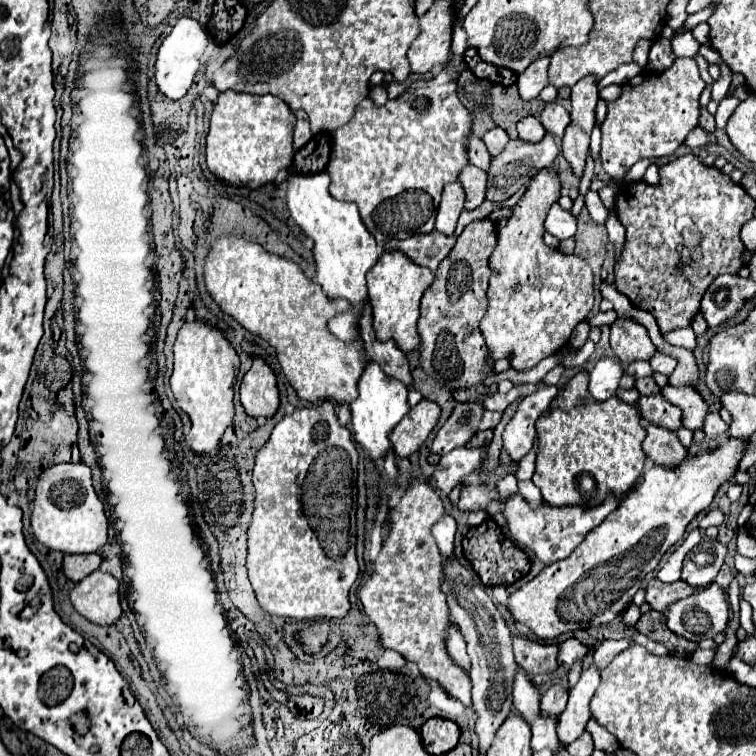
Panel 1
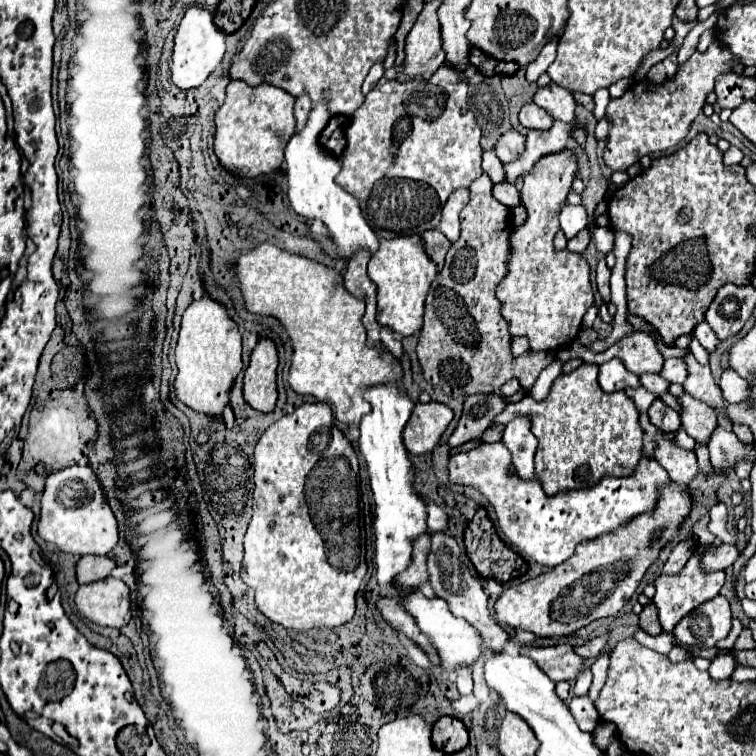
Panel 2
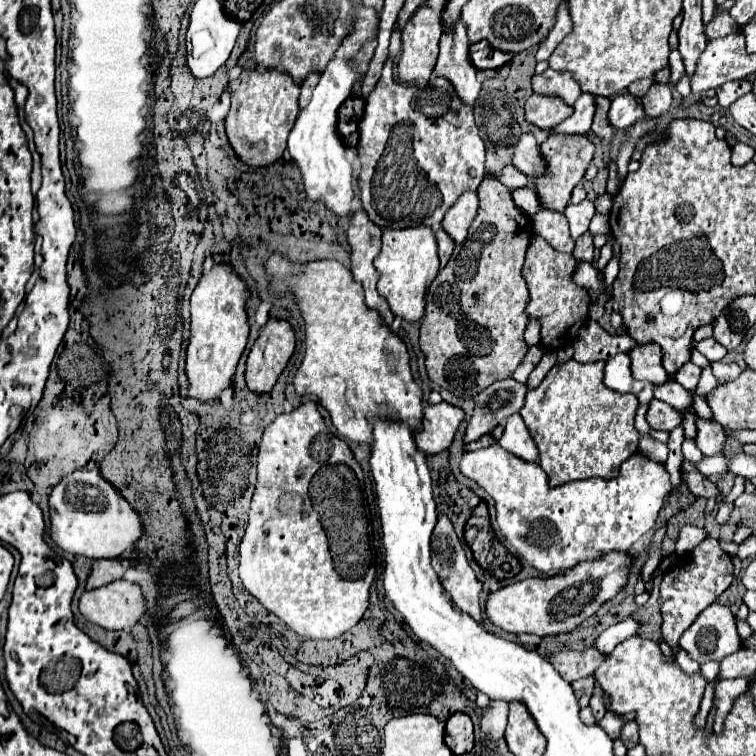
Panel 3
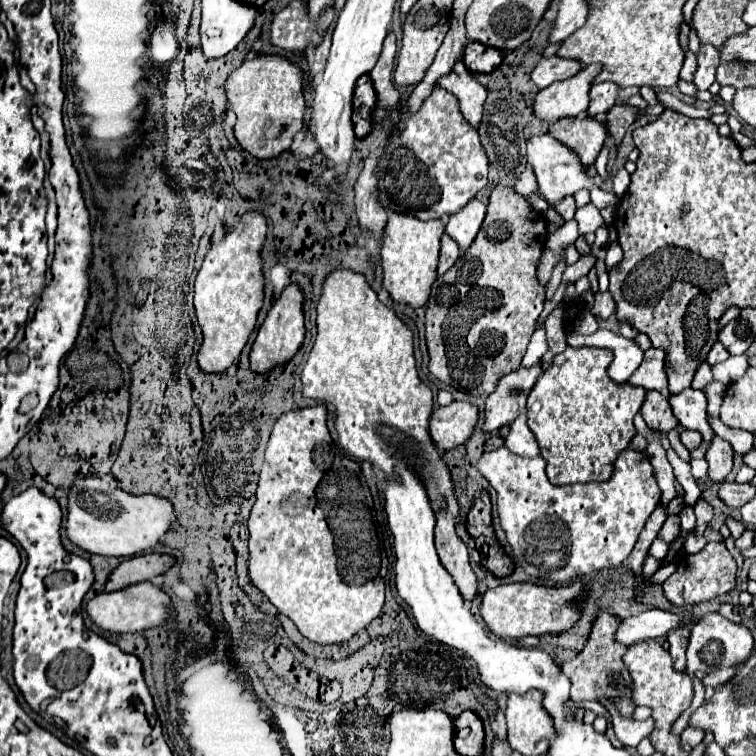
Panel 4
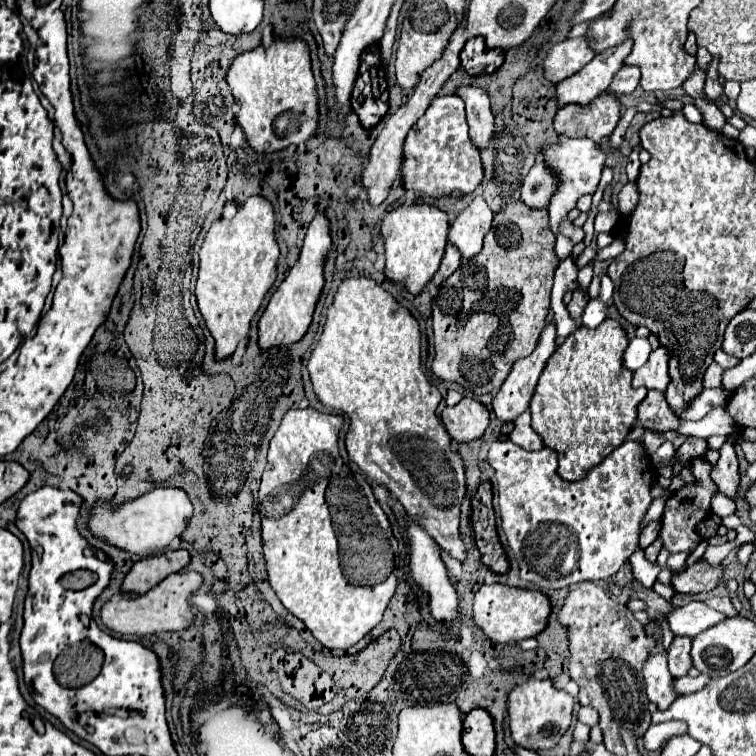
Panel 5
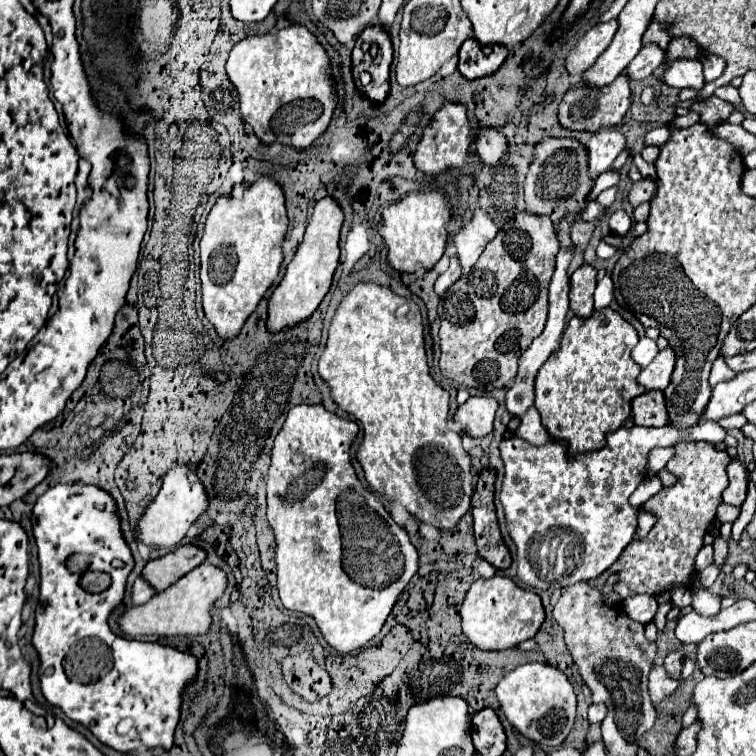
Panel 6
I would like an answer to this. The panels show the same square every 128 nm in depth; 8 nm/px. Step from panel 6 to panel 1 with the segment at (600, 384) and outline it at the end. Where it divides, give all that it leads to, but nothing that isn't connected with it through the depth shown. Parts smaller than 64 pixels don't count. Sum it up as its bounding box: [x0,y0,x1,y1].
[478,372,646,508]

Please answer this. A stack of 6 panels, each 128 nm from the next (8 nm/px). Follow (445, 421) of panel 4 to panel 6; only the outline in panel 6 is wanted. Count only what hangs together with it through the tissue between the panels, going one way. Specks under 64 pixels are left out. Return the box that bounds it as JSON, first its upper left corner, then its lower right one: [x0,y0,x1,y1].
[454,396,498,438]

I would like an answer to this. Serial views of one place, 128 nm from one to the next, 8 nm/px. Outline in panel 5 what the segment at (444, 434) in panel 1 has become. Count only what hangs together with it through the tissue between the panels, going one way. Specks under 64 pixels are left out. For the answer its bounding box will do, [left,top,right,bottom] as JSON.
[492,322,556,422]

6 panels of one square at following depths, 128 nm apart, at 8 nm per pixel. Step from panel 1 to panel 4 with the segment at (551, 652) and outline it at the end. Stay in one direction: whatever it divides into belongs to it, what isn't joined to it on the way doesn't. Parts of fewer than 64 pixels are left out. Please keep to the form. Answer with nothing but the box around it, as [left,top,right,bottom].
[560,608,636,718]

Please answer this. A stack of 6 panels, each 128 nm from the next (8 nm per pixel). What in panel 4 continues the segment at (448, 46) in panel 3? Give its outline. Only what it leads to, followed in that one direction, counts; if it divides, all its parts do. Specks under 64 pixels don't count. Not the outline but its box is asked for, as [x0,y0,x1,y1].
[438,60,486,128]

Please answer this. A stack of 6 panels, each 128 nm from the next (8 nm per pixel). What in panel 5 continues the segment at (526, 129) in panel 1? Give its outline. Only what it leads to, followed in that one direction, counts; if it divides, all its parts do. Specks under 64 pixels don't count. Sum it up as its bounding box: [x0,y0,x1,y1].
[556,40,632,108]

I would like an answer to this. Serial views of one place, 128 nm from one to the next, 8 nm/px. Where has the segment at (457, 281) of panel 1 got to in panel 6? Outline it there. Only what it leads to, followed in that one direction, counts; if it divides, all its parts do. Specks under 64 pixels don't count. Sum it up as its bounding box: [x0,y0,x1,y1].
[440,212,560,392]

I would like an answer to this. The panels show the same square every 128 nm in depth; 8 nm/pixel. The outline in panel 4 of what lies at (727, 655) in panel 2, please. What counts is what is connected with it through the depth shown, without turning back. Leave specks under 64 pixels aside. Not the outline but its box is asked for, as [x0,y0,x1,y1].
[680,724,704,746]

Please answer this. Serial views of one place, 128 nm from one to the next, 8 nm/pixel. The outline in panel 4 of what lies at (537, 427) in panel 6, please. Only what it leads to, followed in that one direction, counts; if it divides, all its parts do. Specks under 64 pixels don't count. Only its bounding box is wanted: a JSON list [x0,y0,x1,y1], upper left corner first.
[504,414,540,456]

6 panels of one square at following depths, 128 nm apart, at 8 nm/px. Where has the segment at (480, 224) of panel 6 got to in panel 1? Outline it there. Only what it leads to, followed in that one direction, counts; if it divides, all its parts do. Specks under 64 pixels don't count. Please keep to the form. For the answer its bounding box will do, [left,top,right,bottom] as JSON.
[436,182,464,236]

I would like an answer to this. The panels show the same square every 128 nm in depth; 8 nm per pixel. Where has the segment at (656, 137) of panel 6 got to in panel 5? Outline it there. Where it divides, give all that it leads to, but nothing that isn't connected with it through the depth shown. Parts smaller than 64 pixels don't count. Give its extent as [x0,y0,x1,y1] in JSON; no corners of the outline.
[626,146,640,182]

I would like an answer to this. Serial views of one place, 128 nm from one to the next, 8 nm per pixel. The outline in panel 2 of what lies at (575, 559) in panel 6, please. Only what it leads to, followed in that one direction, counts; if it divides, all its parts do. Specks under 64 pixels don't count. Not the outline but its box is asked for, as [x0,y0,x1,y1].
[448,442,670,566]

